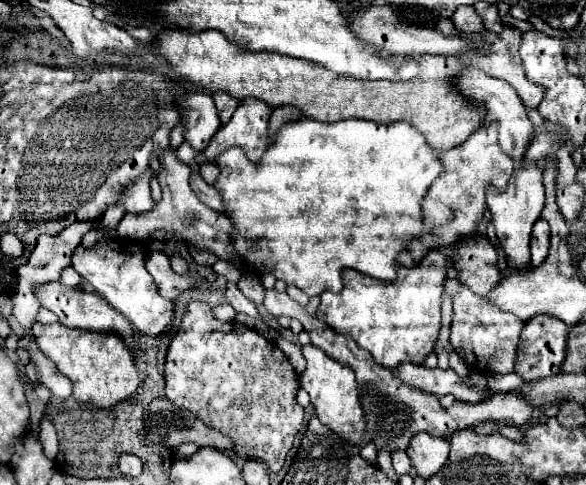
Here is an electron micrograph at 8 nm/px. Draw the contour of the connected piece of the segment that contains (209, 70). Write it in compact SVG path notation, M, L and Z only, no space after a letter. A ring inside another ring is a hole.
M505 27L499 35L471 35L473 43L481 43L483 39L491 45L487 55L477 55L475 51L467 51L459 57L443 57L443 55L421 55L415 57L421 63L421 75L413 79L413 83L381 83L381 81L359 81L349 79L349 75L333 75L329 69L321 65L313 65L311 61L295 59L281 53L271 51L249 51L239 47L235 41L227 39L221 31L205 29L205 31L189 31L189 29L159 29L155 35L155 53L169 61L169 65L183 77L189 79L197 89L205 93L225 91L237 101L257 97L265 101L269 107L295 105L303 111L305 117L315 121L341 121L341 119L369 119L375 123L391 123L391 121L407 121L417 127L429 145L439 153L447 151L461 141L465 141L479 125L481 125L481 107L467 105L465 99L455 95L453 87L445 83L449 75L461 71L465 63L473 63L475 67L487 67L487 75L503 79L517 89L521 101L527 107L537 107L543 99L541 87L529 83L525 79L525 71L521 59L517 55L517 47L521 41L521 33Z

